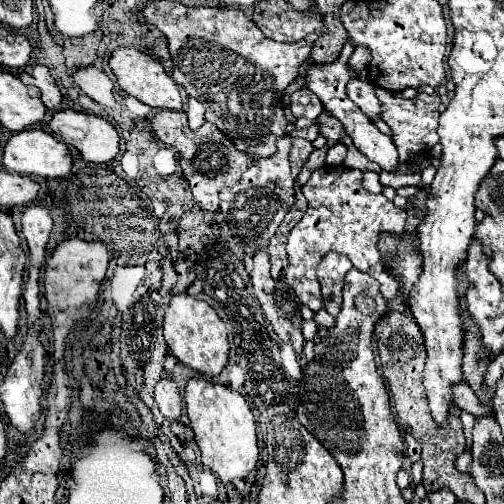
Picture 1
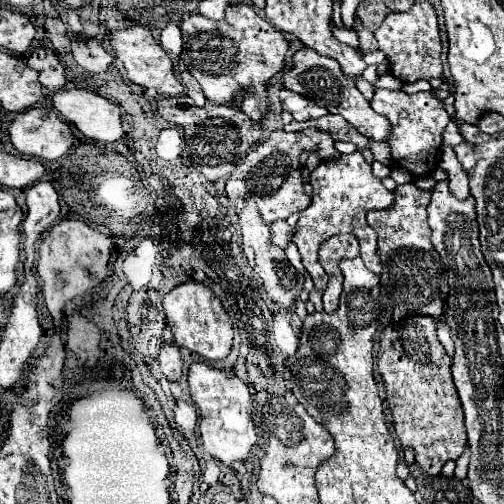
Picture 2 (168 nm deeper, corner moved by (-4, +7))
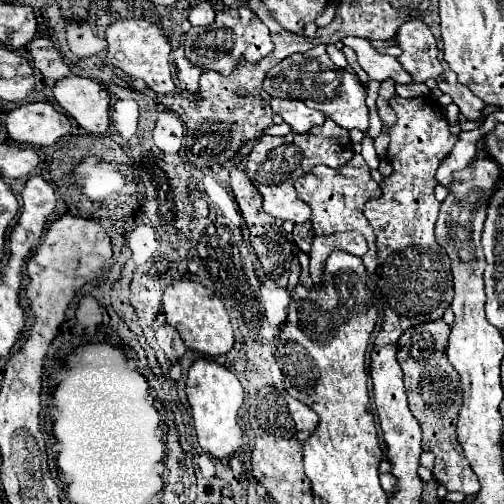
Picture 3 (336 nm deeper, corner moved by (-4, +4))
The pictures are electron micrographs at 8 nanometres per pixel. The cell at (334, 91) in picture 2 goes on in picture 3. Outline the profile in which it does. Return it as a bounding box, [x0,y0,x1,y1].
[264,44,368,132]

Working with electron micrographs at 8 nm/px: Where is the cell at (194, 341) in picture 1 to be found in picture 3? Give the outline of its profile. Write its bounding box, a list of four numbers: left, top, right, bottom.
[162,280,234,356]

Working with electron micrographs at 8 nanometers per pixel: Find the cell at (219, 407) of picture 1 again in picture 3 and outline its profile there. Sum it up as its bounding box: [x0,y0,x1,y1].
[186,358,244,460]

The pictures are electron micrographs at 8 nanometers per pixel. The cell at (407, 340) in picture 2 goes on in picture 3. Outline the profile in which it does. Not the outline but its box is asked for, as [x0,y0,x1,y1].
[398,320,480,494]

